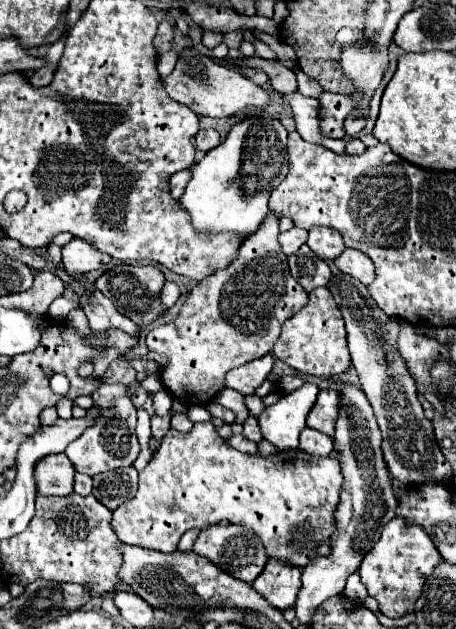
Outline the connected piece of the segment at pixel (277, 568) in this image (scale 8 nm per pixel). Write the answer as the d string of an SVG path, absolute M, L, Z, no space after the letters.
M270 559L252 587L268 603L278 607L280 611L286 611L296 603L296 595L300 591L300 569Z

